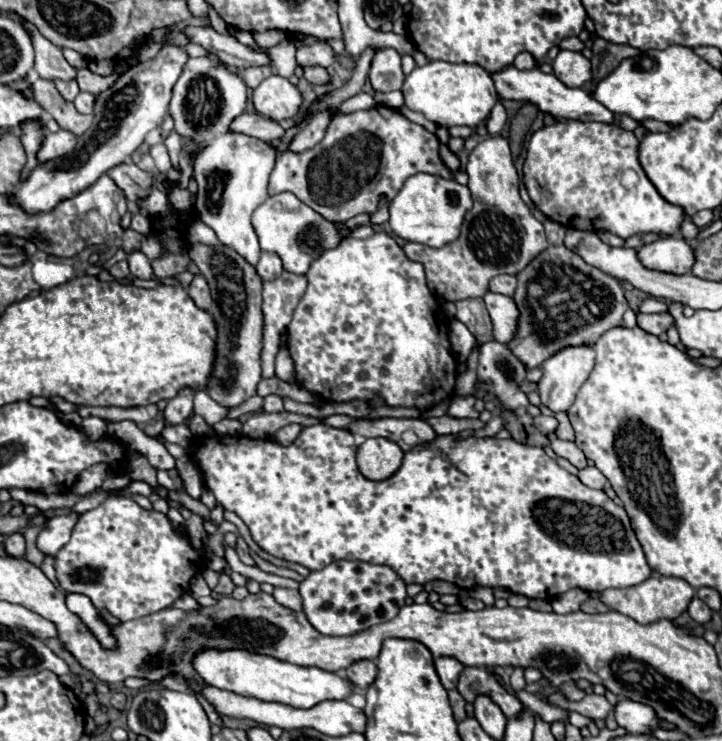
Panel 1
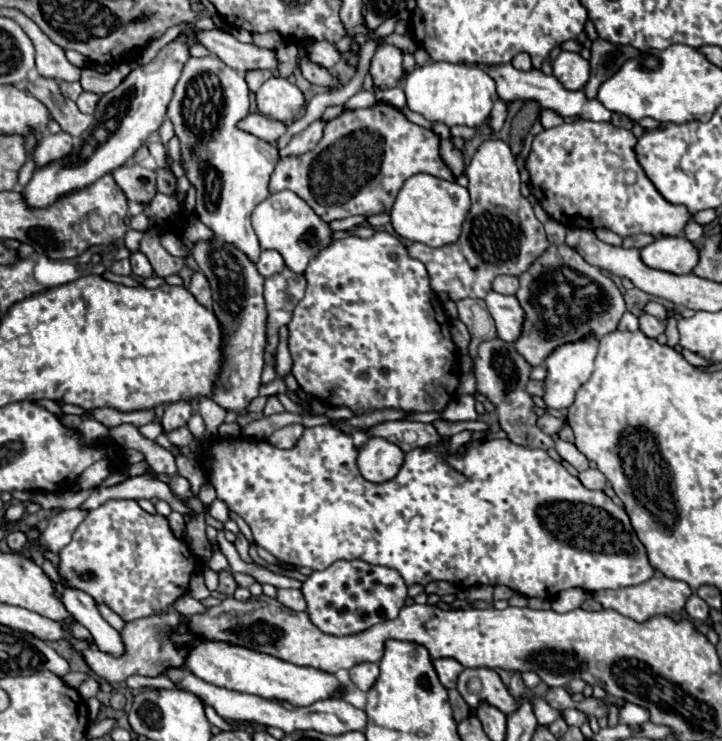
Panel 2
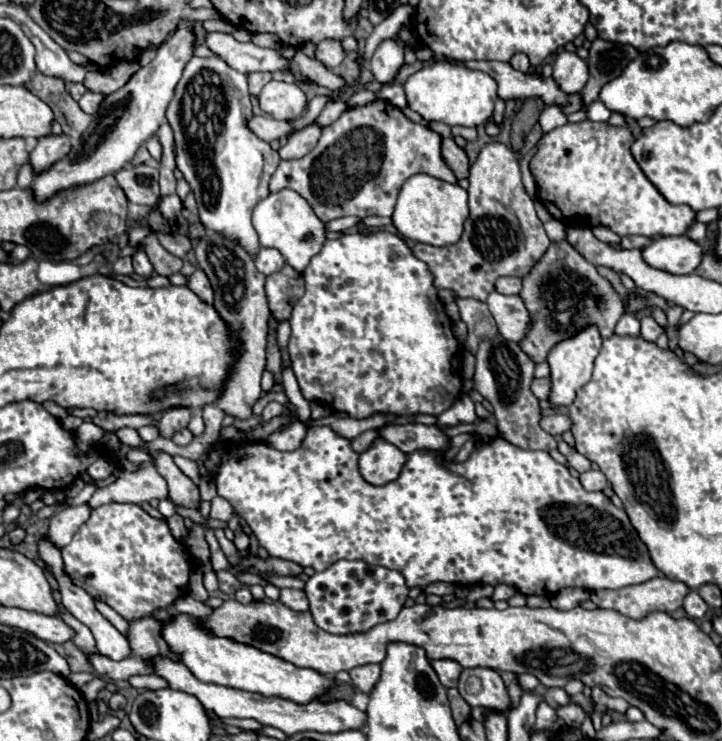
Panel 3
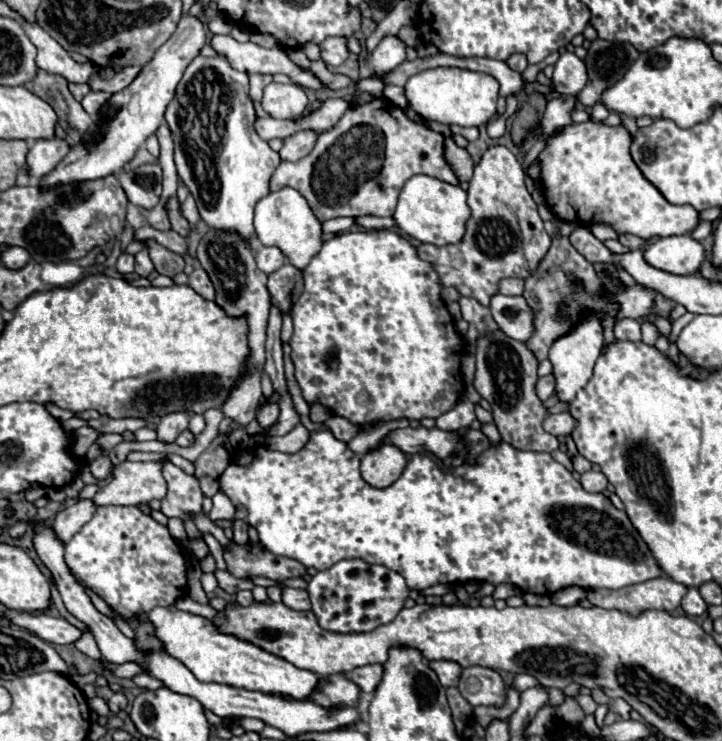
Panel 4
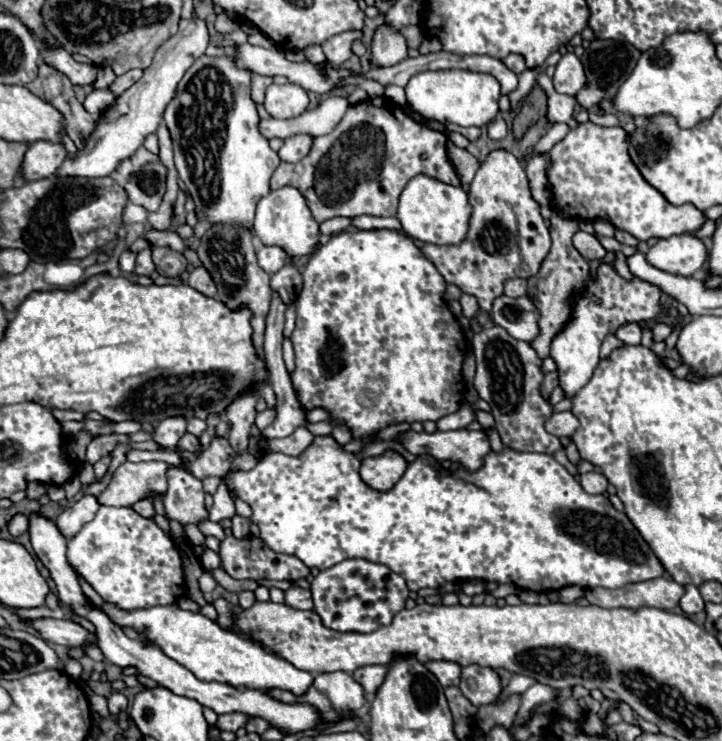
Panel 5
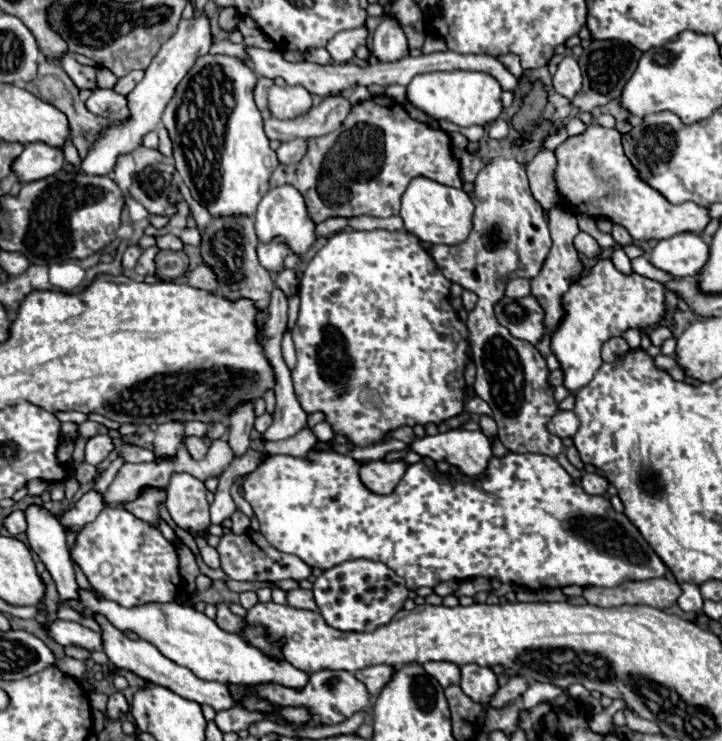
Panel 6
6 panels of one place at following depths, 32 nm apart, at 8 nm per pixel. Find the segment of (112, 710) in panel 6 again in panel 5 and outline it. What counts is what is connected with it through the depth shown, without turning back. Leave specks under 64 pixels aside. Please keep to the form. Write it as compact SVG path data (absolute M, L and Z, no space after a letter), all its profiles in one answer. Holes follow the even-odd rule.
M114 692L114 694L108 698L108 708L110 708L110 714L112 714L112 716L118 716L120 712L124 712L126 706L128 706L126 696L120 694L120 692Z

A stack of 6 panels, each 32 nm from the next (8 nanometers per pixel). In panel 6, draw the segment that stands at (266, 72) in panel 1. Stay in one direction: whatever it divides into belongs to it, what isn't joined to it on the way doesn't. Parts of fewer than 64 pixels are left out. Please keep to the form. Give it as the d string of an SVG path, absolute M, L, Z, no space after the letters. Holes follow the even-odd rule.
M258 78L256 80L256 86L254 86L254 100L256 100L256 106L260 110L266 110L266 96L268 96L268 88L274 86L274 80L270 78Z

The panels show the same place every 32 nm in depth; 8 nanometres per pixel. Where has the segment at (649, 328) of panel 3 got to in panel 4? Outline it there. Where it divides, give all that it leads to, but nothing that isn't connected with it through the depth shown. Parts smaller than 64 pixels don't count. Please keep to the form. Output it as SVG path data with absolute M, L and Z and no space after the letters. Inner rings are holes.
M644 318L644 320L642 320L642 340L644 340L646 344L656 344L658 336L660 336L660 332L658 332L658 328L654 326L654 322L650 322L648 318Z

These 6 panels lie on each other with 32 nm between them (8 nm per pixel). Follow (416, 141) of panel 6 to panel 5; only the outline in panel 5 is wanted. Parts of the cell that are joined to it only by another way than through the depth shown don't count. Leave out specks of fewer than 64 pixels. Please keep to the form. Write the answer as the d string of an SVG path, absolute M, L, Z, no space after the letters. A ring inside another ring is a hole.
M380 96L350 106L340 124L330 134L318 136L312 144L310 154L304 156L300 162L296 164L282 162L272 174L270 188L272 190L282 186L296 188L306 198L312 216L318 222L336 216L348 218L362 214L394 216L404 184L418 174L426 174L440 182L460 186L456 170L452 168L446 154L446 134L412 120L398 104ZM352 128L354 128L354 162L348 162L348 166L340 166L340 176L320 168L322 158L328 154L334 142Z

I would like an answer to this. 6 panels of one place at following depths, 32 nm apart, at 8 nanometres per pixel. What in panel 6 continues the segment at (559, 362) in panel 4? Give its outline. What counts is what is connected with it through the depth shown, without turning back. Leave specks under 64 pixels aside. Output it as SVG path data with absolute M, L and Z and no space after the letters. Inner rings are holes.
M600 258L582 280L572 284L562 298L566 316L552 336L552 354L564 372L564 388L574 394L592 380L602 364L600 348L610 336L620 336L626 328L646 330L660 324L666 312L664 294L666 288L662 284L636 274L624 276L606 258Z

